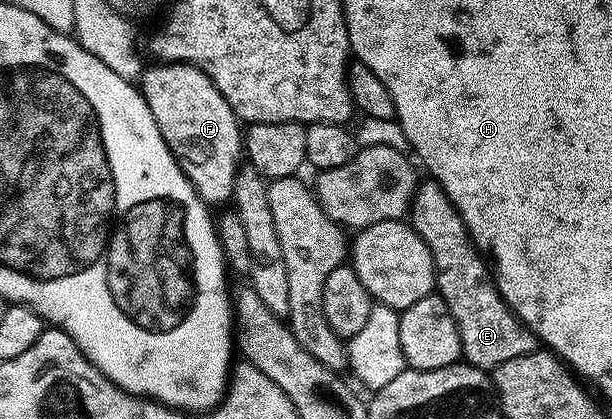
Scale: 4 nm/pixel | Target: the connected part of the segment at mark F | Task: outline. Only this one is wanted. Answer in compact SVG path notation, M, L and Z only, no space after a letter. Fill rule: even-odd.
M155 62L153 66L147 66L143 70L140 90L148 109L152 109L152 117L168 149L174 154L174 160L178 162L180 169L186 174L188 181L194 186L203 203L207 205L229 204L234 193L238 168L244 159L244 131L240 126L238 116L234 114L234 110L230 108L228 101L220 93L220 89L216 89L213 81L200 68L183 62Z

